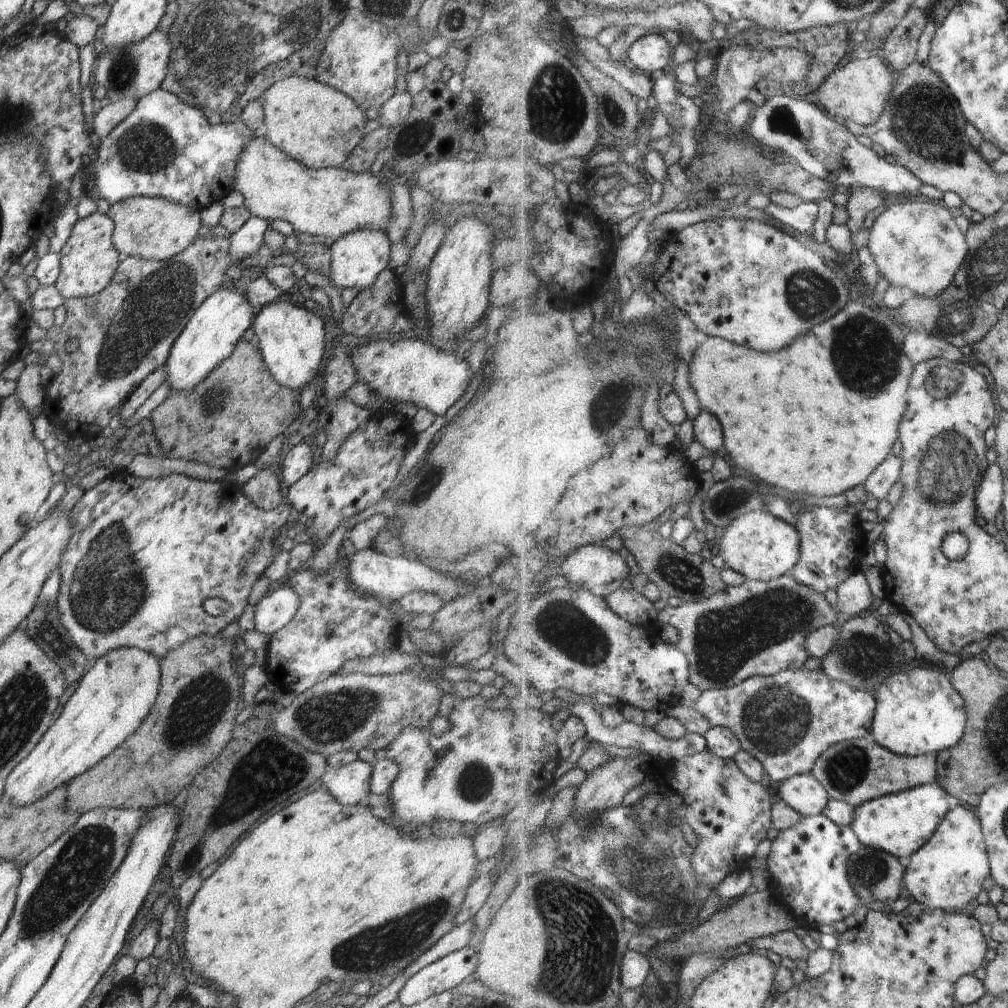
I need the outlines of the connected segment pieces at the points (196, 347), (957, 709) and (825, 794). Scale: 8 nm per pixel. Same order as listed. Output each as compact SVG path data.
M243 285L220 288L193 312L166 359L166 382L174 392L188 392L196 388L205 376L212 374L212 370L216 370L234 352L242 334L252 327L257 309L246 300L242 289Z
M931 665L898 672L876 690L878 707L873 738L888 750L904 756L941 753L958 746L968 728L968 707L954 688L950 673Z
M813 772L786 780L781 784L779 794L782 800L786 800L805 817L824 813L832 799L828 789Z

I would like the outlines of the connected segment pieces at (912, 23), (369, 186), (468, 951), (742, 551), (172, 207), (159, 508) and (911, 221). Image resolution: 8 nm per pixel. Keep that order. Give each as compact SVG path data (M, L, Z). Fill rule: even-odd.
M912 8L902 24L896 27L892 43L886 45L881 53L896 72L906 70L916 62L920 36L930 19L928 9Z
M263 133L244 146L234 172L234 190L244 196L243 205L251 216L286 220L296 233L330 236L334 240L360 228L385 231L392 214L390 185L391 181L382 184L378 175L370 172L356 174L339 166L310 169L272 146Z
M469 946L451 952L410 977L400 990L398 1000L402 1006L413 1005L432 995L451 991L469 980L478 963L479 953Z
M759 510L744 514L738 520L734 520L730 524L730 528L725 530L723 538L715 543L714 552L722 556L728 568L737 570L748 579L776 580L787 575L792 568L796 568L800 564L800 560L803 559L803 537L797 527L777 518L767 510Z
M138 196L116 202L107 215L114 221L112 242L121 257L130 255L162 261L180 254L199 236L202 228L199 211L166 198Z
M112 471L105 479L95 484L91 489L84 491L84 496L78 500L71 510L72 515L72 536L68 540L68 546L64 548L64 554L60 558L60 592L56 600L60 622L72 638L74 646L89 658L91 663L97 661L104 654L119 648L139 648L148 654L153 654L162 660L170 651L178 648L182 642L188 638L194 638L198 634L216 635L226 628L228 624L238 621L244 608L248 604L248 596L254 582L266 572L266 568L276 560L279 550L276 550L274 538L276 534L288 523L291 506L281 504L278 508L273 508L270 512L260 510L249 498L242 494L242 487L237 482L208 482L188 478L184 474L171 474L166 478L158 480L141 479L126 471L115 473ZM206 598L222 598L228 604L228 610L217 617L204 612L202 604Z
M910 196L907 202L892 205L878 217L871 229L869 247L892 287L912 290L929 299L942 296L956 282L971 251L967 234L960 230L949 207Z

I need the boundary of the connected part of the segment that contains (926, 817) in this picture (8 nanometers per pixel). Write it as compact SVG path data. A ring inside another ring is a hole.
M940 784L922 785L910 791L886 795L860 805L853 828L859 833L863 846L874 847L911 859L935 838L950 810L950 795Z

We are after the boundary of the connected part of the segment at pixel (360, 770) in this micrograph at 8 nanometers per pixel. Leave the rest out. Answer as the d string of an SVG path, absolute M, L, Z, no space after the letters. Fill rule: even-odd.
M361 759L340 768L327 765L321 778L323 787L332 794L332 798L336 798L336 802L356 806L366 802L369 796L372 768Z

